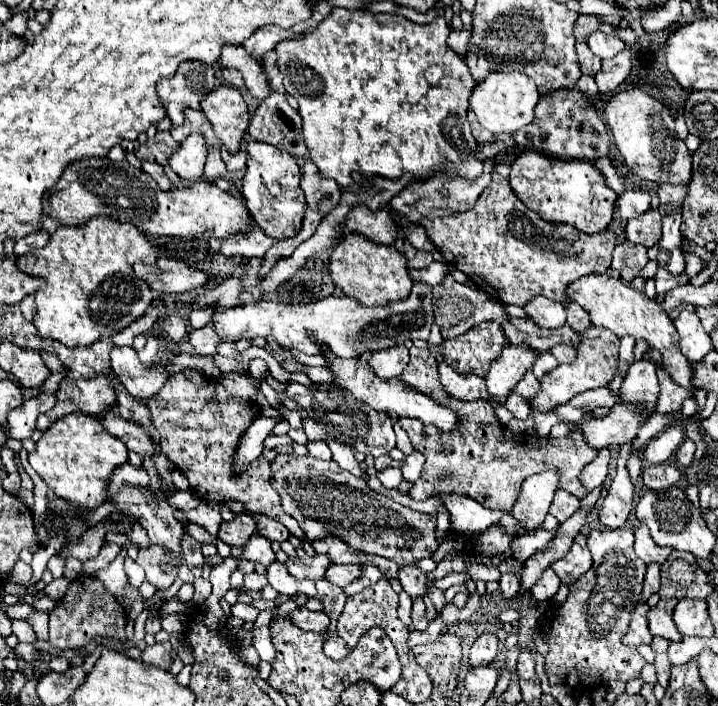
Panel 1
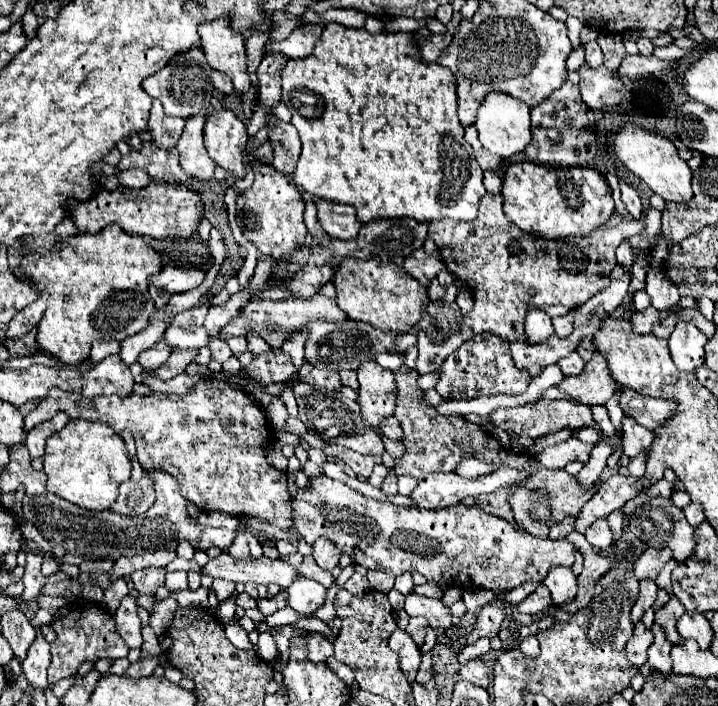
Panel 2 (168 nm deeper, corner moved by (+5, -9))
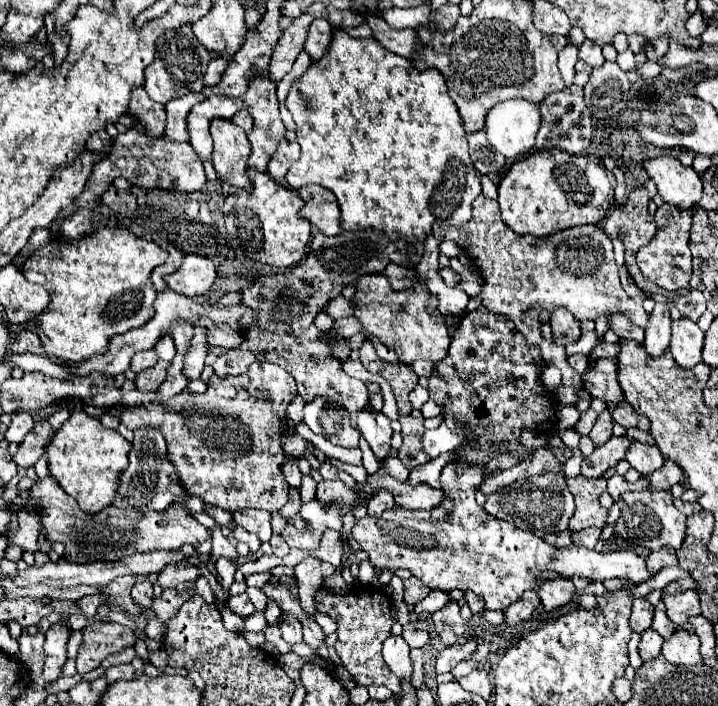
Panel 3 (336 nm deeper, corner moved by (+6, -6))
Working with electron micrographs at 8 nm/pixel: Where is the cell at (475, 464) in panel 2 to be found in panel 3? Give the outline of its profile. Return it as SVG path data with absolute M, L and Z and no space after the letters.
M466 459L448 463L440 476L441 488L446 491L440 507L432 511L408 511L396 505L380 517L366 515L354 521L352 537L358 547L368 553L368 561L374 569L410 569L432 589L470 589L486 601L486 609L490 611L504 611L518 601L524 591L534 590L540 571L554 571L564 577L580 575L592 581L628 577L632 583L642 583L650 577L644 559L634 551L600 553L580 545L550 547L550 543L534 533L490 517L490 513L474 501L476 485L480 485L482 479L482 465L470 465Z

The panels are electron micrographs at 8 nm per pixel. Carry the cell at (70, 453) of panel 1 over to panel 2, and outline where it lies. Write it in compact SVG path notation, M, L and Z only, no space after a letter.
M69 420L61 432L47 438L43 456L47 490L55 496L87 510L107 510L117 498L119 484L131 478L129 452L119 434L103 422Z

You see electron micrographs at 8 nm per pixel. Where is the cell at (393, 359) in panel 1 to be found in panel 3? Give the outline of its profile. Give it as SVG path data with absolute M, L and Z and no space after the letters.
M362 409L354 415L356 425L362 433L362 437L370 443L376 459L384 459L390 451L390 437L392 437L392 427L390 419L382 411L370 411Z

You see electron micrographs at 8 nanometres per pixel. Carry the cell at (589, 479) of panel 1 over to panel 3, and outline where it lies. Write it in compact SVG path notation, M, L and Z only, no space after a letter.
M610 437L606 443L598 445L588 457L582 461L582 475L584 477L602 477L608 467L616 465L620 459L624 459L626 449L630 447L632 439L628 437Z

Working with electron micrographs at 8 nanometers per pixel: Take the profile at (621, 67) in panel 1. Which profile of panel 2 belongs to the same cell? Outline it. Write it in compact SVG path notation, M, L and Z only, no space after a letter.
M625 56L625 60L621 62L621 68L617 70L617 76L621 78L623 74L627 74L629 78L635 78L639 74L655 74L655 72L663 72L667 68L673 68L677 64L677 60L661 60L657 56Z

